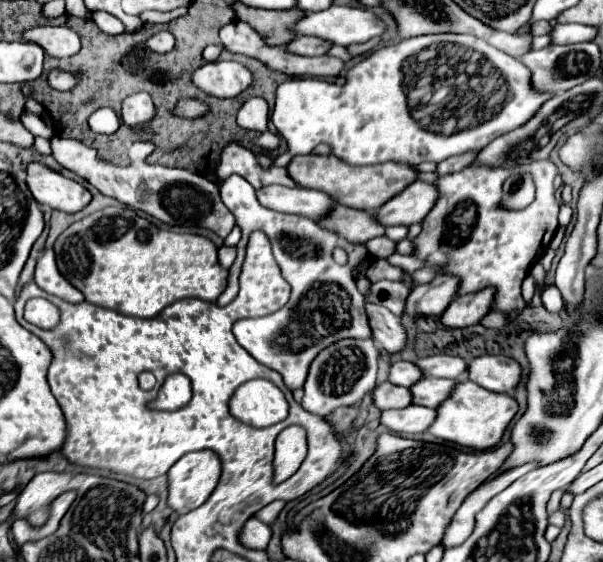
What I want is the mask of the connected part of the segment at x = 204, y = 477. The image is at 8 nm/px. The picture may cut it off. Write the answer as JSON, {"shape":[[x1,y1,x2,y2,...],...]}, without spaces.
{"shape":[[211,450,191,452,179,458,167,472,171,478,169,506,177,514,199,508,215,490,221,476,221,460]]}

